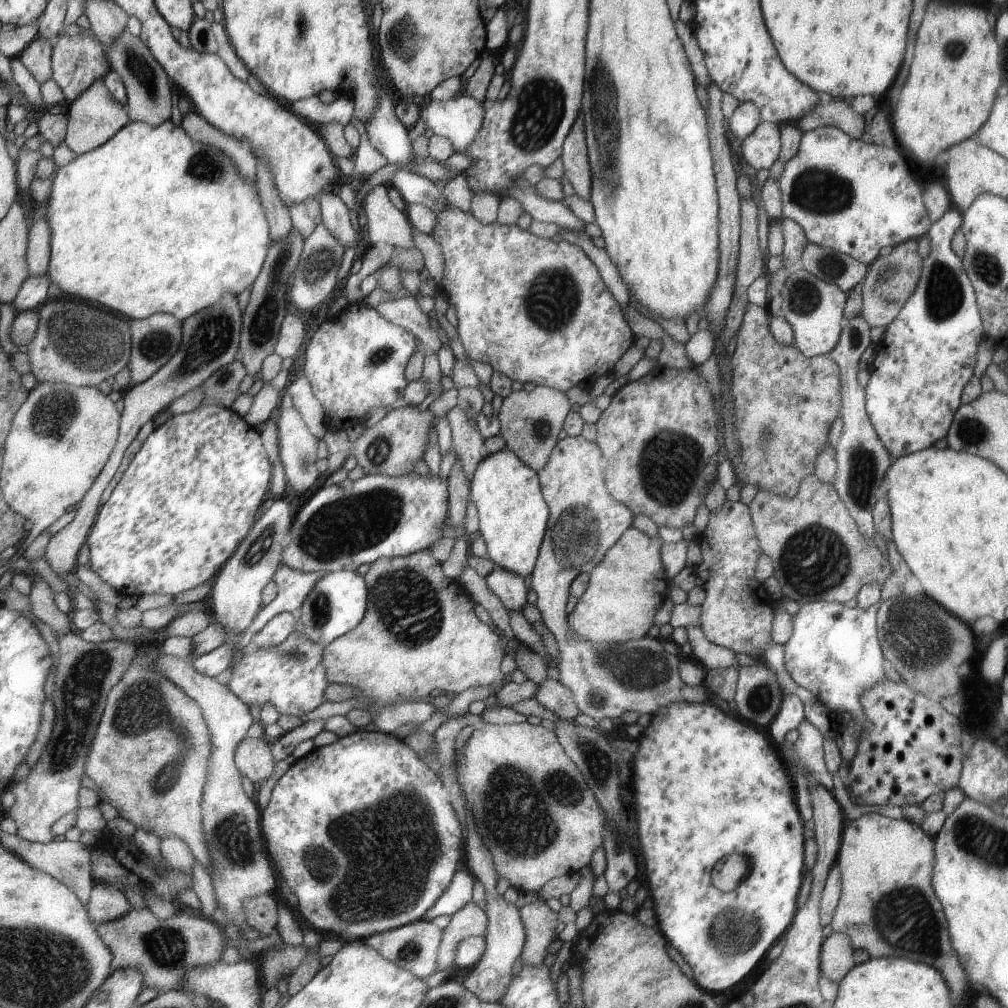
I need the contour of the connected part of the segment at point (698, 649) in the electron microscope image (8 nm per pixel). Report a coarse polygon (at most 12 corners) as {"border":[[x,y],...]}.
{"border":[[699,621],[685,629],[693,655],[708,671],[742,668],[732,649],[706,638]]}

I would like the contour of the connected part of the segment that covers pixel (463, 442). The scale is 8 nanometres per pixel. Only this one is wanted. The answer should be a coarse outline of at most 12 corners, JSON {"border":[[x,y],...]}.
{"border":[[458,406],[445,417],[466,480],[487,456],[477,422]]}

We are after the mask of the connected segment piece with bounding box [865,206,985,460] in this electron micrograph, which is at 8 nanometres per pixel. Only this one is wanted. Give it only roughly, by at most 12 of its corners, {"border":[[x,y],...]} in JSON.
{"border":[[933,223],[916,290],[872,362],[865,405],[893,460],[945,438],[984,338]]}

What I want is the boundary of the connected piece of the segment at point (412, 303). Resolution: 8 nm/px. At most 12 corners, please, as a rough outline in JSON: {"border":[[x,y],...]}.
{"border":[[413,296],[382,302],[375,309],[409,330],[429,352],[442,342]]}

